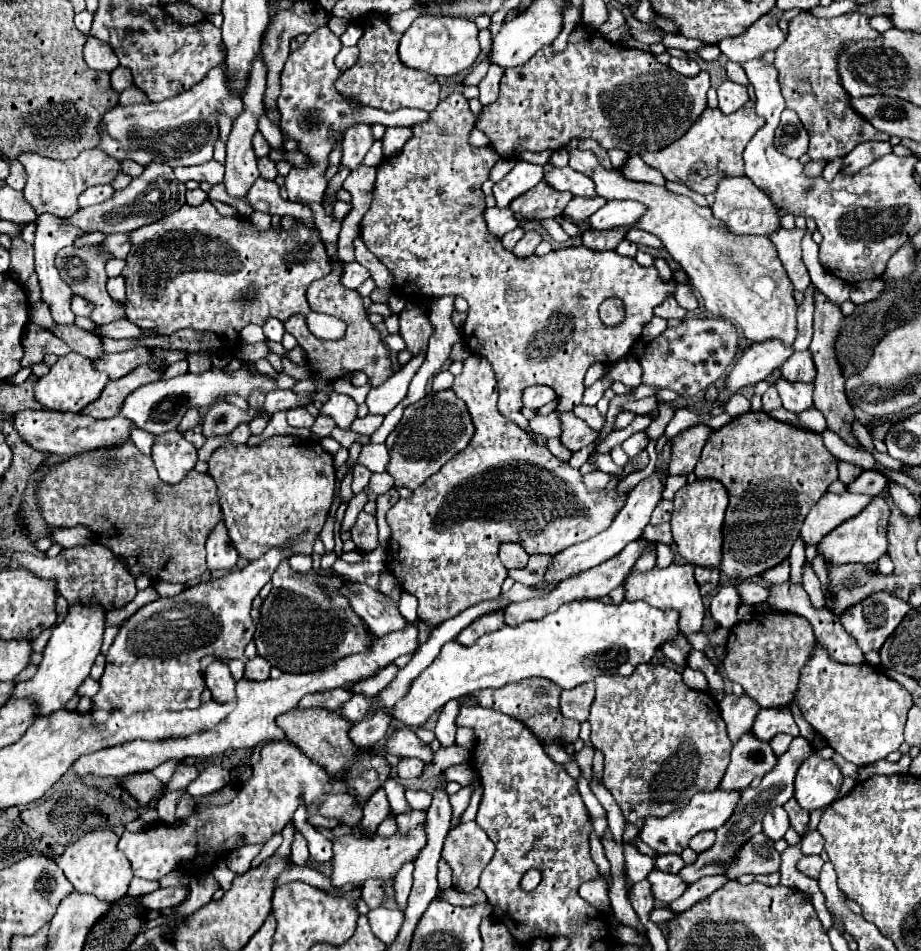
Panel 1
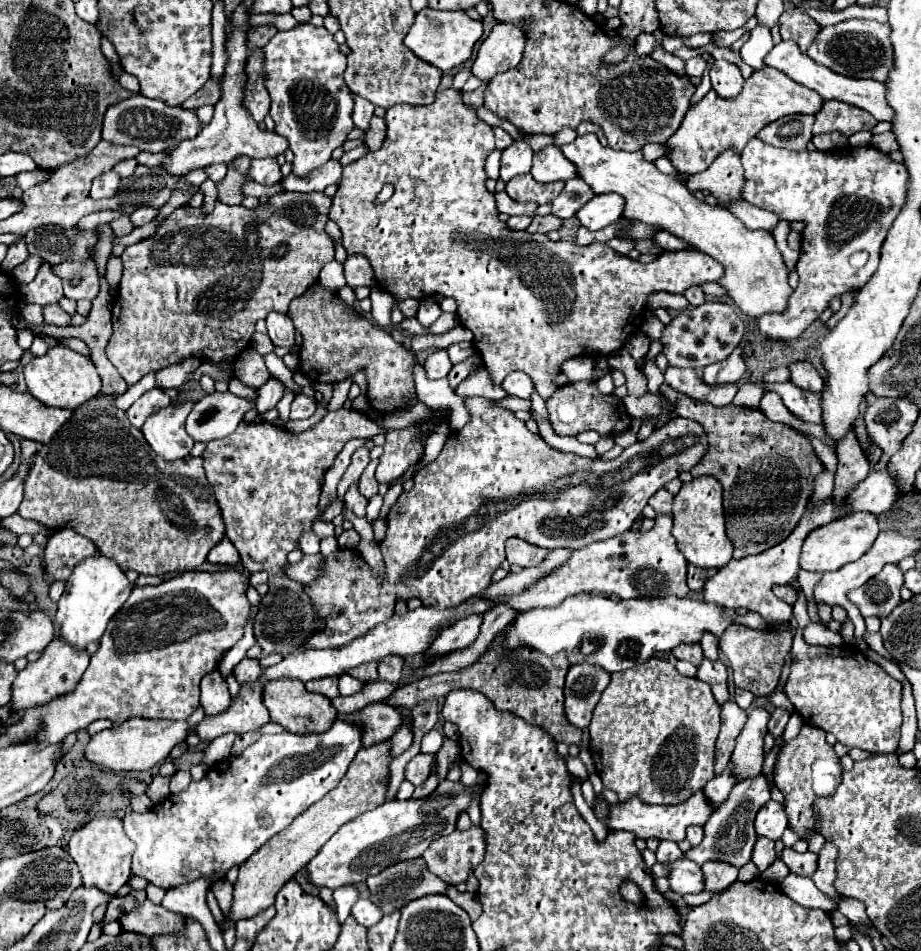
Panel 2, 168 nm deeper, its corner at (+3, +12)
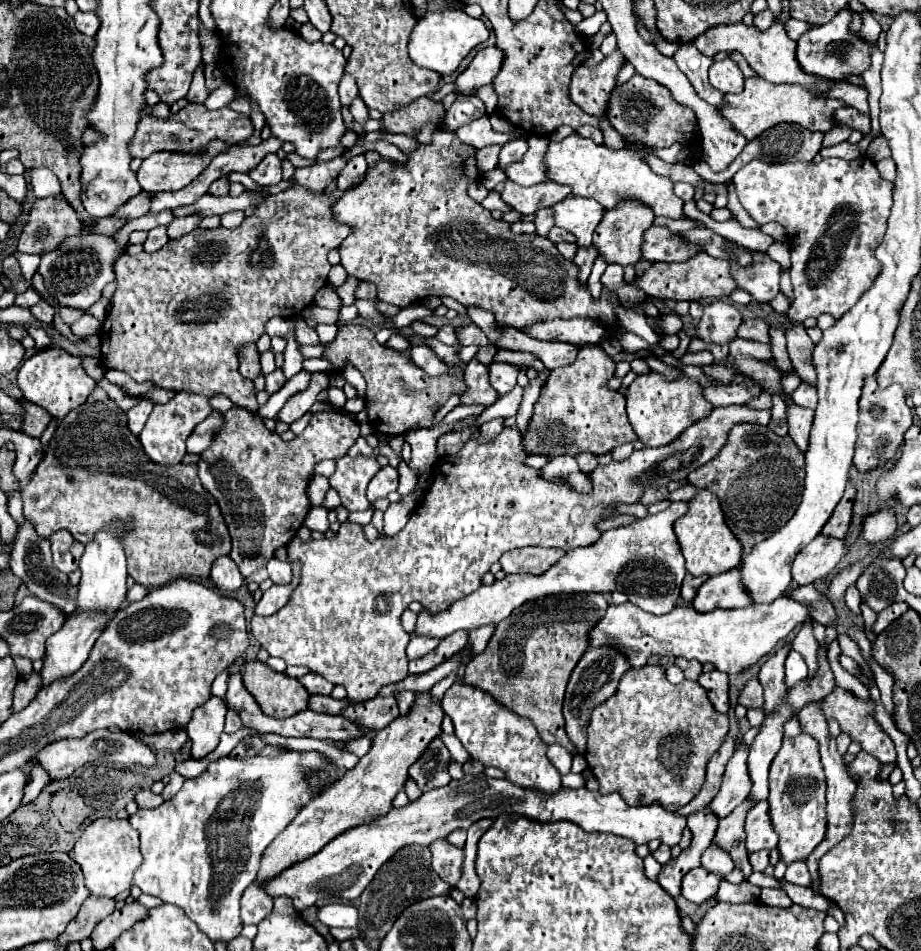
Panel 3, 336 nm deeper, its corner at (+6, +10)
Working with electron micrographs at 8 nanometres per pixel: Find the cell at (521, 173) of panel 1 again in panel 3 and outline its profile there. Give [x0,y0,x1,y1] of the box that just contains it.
[499,140,527,170]

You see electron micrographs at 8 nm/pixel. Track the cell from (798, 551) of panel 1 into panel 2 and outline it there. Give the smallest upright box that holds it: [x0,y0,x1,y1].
[786,592,900,754]

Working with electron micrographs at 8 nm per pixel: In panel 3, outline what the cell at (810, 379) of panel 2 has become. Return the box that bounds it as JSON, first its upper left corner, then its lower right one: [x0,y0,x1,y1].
[791,382,817,408]

